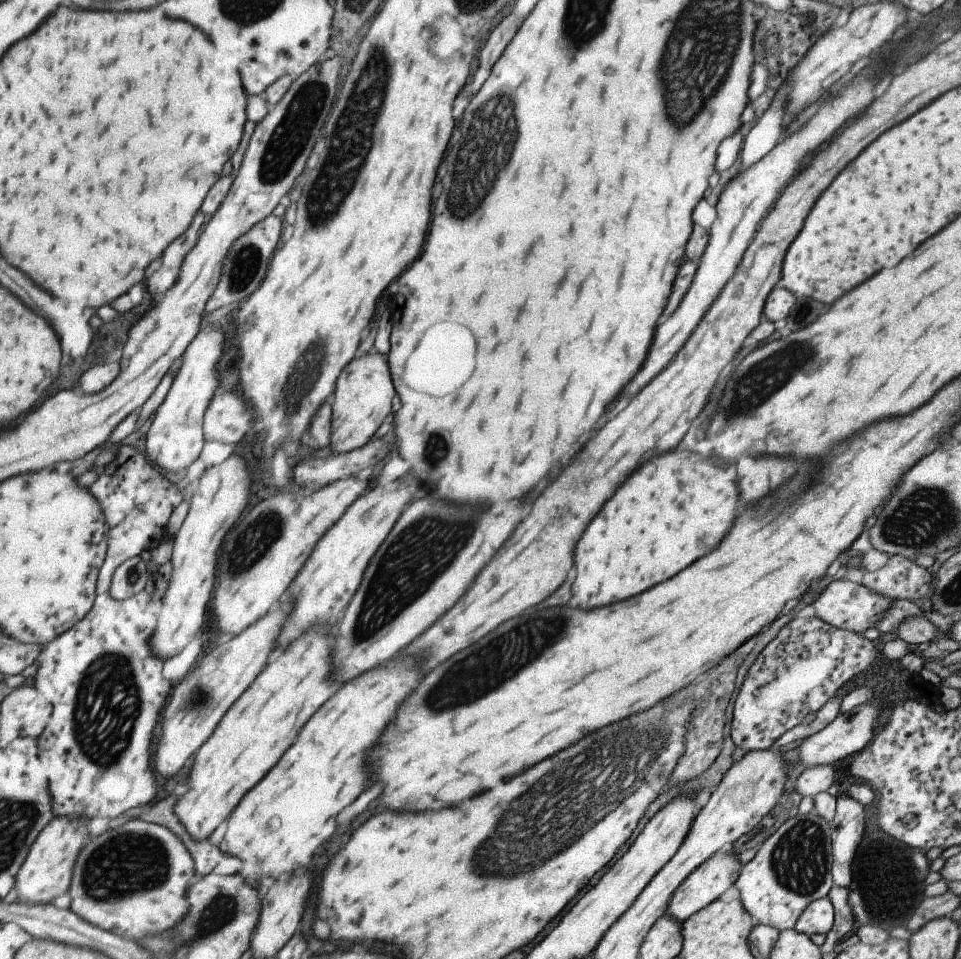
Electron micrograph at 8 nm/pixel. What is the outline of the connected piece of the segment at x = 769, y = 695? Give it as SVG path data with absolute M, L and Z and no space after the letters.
M817 615L793 617L759 652L747 670L734 698L730 738L735 747L746 751L768 749L784 732L799 725L807 714L817 712L827 699L847 680L859 672L867 672L878 656L876 646L857 633L835 628Z

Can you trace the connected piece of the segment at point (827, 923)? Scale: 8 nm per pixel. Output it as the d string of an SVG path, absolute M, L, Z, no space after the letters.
M826 896L821 897L810 902L803 909L794 929L808 937L811 934L825 934L831 928L833 919L832 904Z

